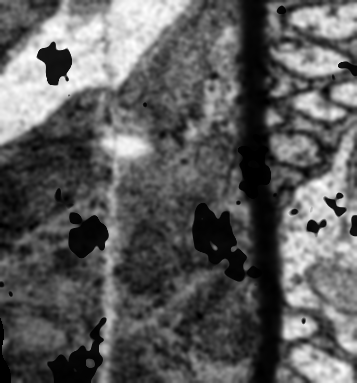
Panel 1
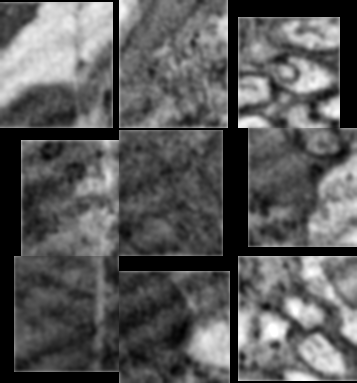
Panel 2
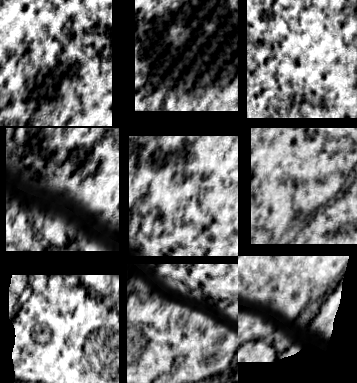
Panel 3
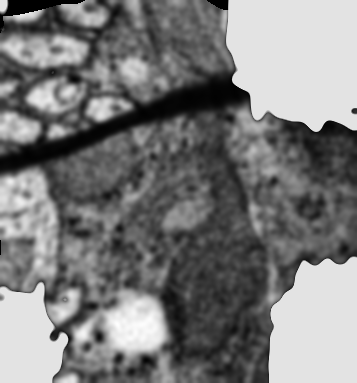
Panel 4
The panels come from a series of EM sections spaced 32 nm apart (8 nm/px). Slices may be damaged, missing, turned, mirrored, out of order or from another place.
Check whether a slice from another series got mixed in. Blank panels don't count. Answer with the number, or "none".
3

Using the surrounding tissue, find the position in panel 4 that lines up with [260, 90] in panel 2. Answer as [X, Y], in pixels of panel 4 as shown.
[93, 111]

